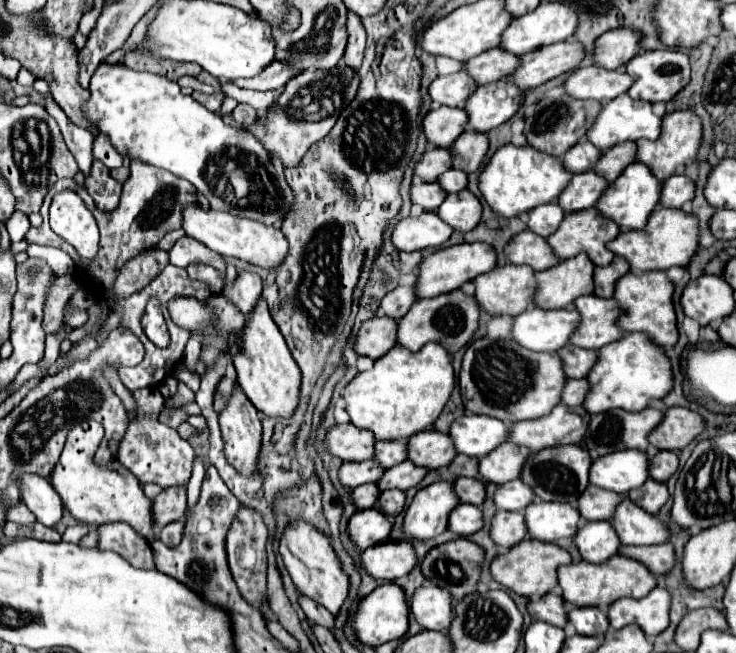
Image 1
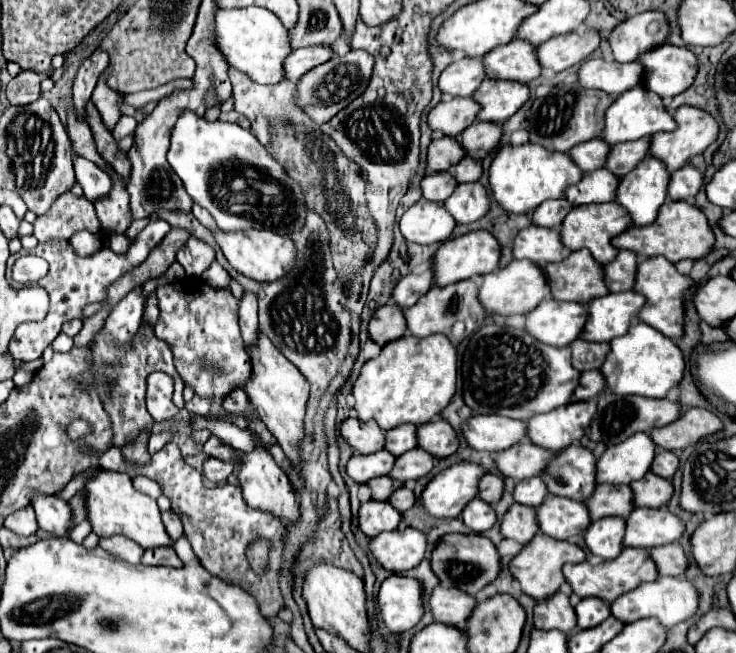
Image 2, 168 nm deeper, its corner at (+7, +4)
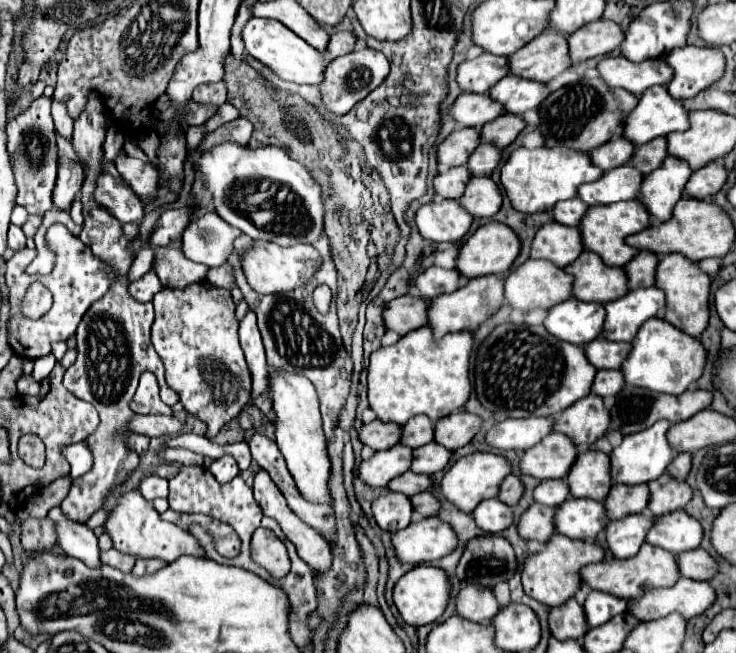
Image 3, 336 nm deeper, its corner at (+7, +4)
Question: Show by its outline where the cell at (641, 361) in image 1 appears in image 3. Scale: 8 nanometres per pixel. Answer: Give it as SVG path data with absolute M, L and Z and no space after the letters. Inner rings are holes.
M651 318L639 328L633 340L633 350L623 362L621 372L625 374L627 386L641 386L667 394L683 394L691 384L701 378L705 362L707 350L697 338L683 334L683 330L671 326L667 320Z

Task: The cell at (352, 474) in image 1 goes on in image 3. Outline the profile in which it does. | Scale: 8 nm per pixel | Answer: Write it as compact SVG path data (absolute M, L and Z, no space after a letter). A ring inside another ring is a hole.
M397 444L389 450L375 452L369 460L363 460L359 466L359 476L373 488L385 488L395 476L411 468L413 450L409 446Z

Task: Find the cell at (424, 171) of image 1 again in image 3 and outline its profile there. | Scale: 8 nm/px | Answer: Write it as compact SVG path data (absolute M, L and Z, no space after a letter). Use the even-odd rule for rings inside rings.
M459 128L451 132L437 150L437 160L441 166L463 166L467 164L467 158L475 152L475 148L481 144L481 134L477 128Z

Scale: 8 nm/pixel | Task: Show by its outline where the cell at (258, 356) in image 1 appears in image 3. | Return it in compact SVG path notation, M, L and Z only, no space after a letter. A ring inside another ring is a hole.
M273 372L271 374L271 400L275 408L275 436L281 454L287 460L287 468L295 478L295 484L307 502L331 504L329 476L331 462L327 454L327 440L323 434L323 422L319 414L319 398L315 386L303 376Z

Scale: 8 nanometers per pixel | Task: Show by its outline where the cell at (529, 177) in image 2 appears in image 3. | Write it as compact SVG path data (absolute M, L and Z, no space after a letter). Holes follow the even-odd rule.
M517 148L501 168L501 184L515 210L535 214L553 210L553 206L561 200L575 198L581 184L595 182L601 174L603 170L595 168L589 154L583 152L563 148Z

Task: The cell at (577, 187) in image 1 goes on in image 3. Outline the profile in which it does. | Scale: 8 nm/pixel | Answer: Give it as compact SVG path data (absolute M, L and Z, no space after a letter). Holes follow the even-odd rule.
M625 164L619 168L613 168L603 174L597 182L583 184L579 188L579 198L587 202L589 206L599 204L613 204L621 200L635 200L639 198L639 184L643 182L643 174L635 170L635 166Z

